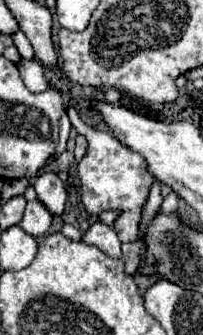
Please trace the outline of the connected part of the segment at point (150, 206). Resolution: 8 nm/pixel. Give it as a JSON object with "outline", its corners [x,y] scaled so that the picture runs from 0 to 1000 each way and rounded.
{"outline":[[[764,543],[744,555],[744,573],[734,573],[734,597],[714,609],[714,627],[704,627],[704,663],[734,663],[793,621],[803,609],[803,585],[793,585],[793,543]]]}

